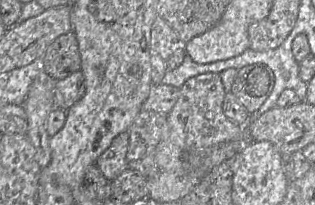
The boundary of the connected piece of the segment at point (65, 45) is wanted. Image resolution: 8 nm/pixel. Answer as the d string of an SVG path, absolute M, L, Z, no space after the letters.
M71 31L56 38L41 58L42 70L54 80L61 80L81 69L75 34Z

